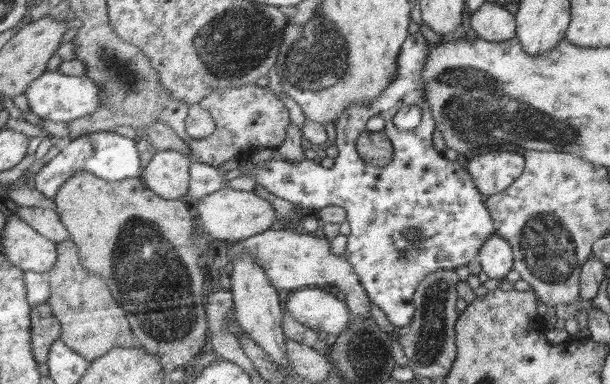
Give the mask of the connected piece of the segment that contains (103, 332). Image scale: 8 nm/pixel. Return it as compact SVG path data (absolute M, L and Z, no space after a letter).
M69 239L58 243L57 247L57 267L47 273L52 289L48 303L61 322L61 340L90 362L104 356L114 347L134 348L141 345L131 331L125 311L113 299L108 283L81 265L80 249L77 244Z

